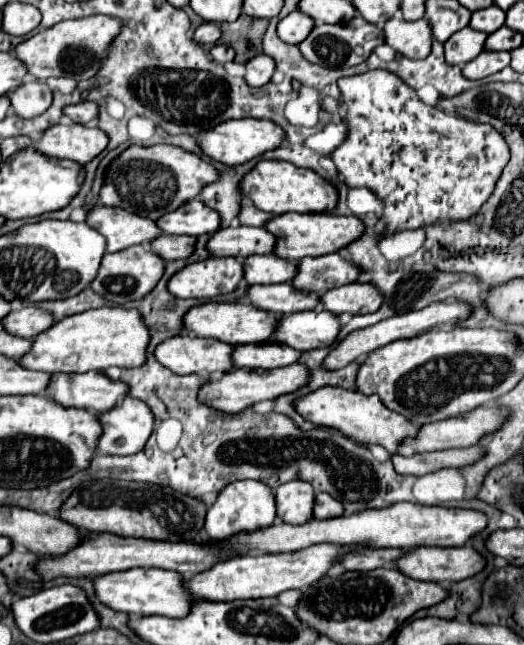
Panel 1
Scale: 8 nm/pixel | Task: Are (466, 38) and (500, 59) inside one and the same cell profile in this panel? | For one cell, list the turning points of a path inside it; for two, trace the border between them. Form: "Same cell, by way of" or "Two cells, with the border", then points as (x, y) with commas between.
Two cells, with the border (462, 66), (462, 64), (468, 63), (469, 61), (475, 59), (475, 57), (477, 57), (477, 55), (480, 55), (484, 50)

